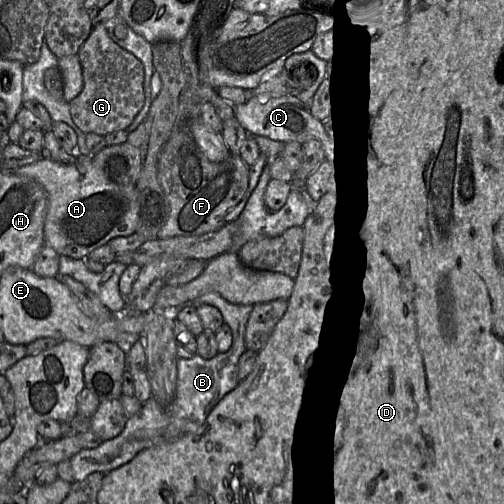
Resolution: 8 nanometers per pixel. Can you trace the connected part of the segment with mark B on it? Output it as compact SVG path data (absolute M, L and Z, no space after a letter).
M217 292L205 293L191 304L186 305L197 307L202 304L214 306L221 312L224 323L230 327L233 334L231 348L227 352L218 353L211 359L204 359L197 354L191 359L178 358L177 387L172 403L167 407L163 407L151 397L142 404L143 406L137 414L128 418L123 431L118 436L103 441L96 448L83 448L75 454L69 459L75 481L82 481L94 472L109 473L131 461L144 449L195 432L206 421L209 413L221 399L238 386L238 361L246 351L244 337L246 324L253 305L232 304Z

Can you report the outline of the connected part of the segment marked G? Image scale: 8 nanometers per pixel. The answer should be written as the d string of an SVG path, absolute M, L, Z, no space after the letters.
M103 23L93 26L77 55L82 66L84 86L80 94L69 102L73 121L84 134L105 136L127 130L145 103L142 63L111 40Z

